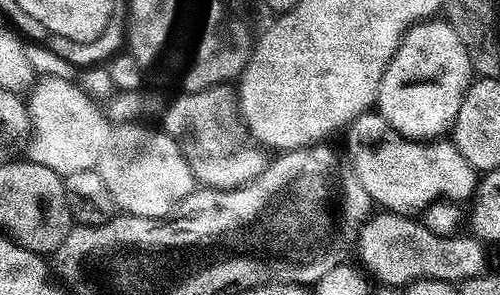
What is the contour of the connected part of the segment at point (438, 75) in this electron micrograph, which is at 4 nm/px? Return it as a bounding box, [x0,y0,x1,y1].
[376,20,475,140]

